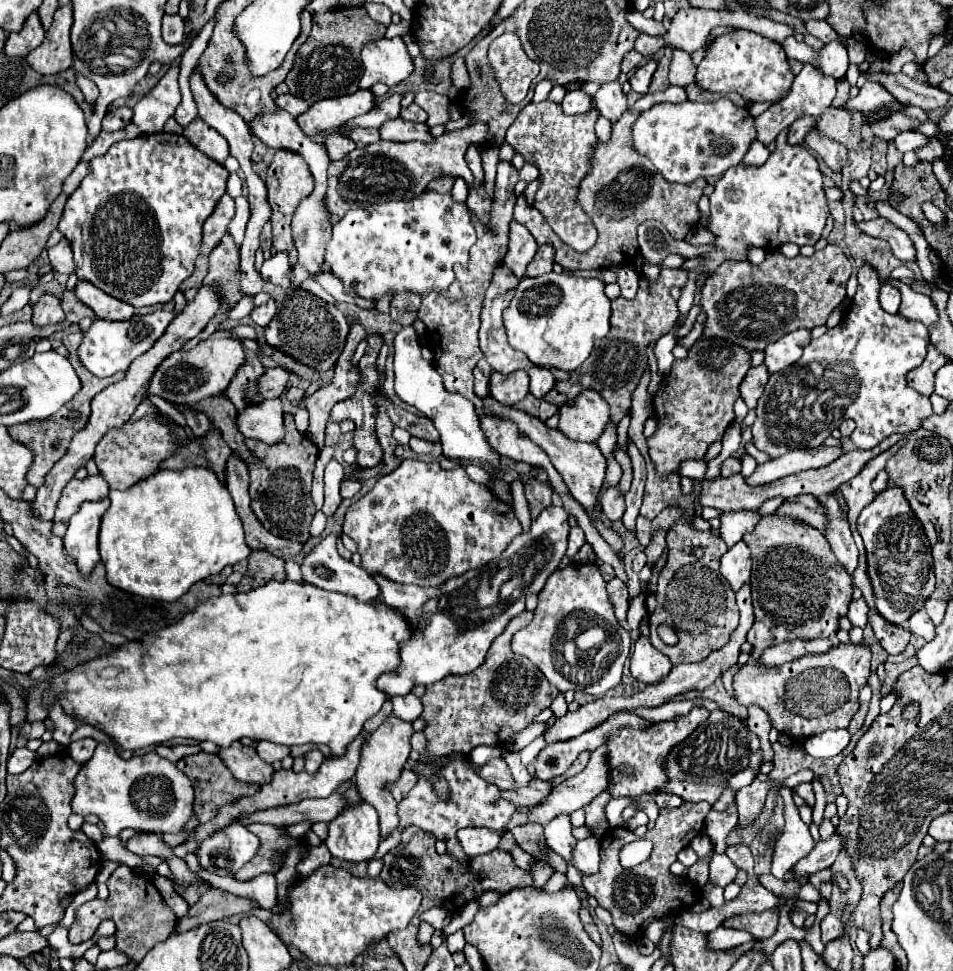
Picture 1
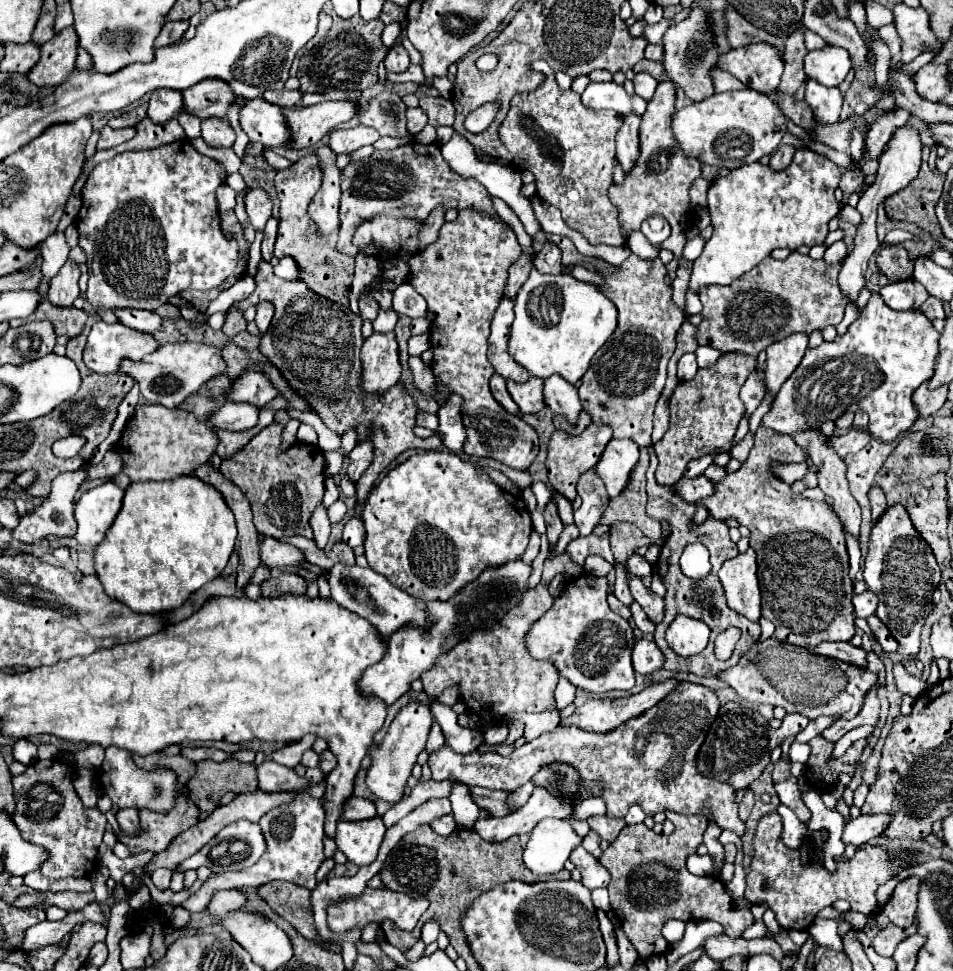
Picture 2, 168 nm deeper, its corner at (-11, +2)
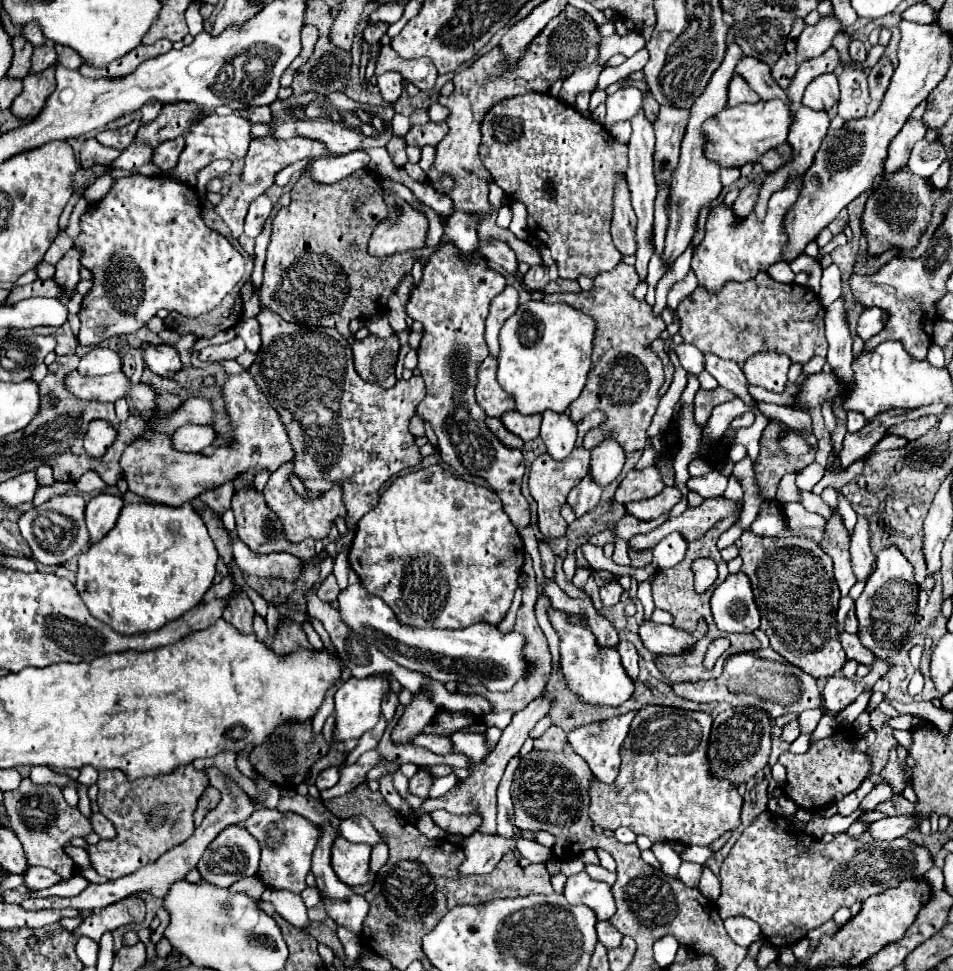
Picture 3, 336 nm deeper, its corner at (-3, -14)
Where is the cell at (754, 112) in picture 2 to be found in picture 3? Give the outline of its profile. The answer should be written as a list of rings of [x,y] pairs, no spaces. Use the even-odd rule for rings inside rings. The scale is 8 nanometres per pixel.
[[[768,100],[758,104],[740,104],[736,108],[724,108],[724,112],[710,116],[704,122],[704,156],[720,168],[742,168],[744,164],[756,164],[768,150],[780,146],[788,138],[792,124],[790,106],[780,100]]]

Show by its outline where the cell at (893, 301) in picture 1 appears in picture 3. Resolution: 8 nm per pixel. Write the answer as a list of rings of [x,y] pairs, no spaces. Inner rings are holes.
[[[866,308],[858,320],[858,334],[864,338],[864,340],[870,340],[872,336],[876,336],[880,332],[880,328],[886,326],[888,322],[888,312],[882,310],[882,308]]]

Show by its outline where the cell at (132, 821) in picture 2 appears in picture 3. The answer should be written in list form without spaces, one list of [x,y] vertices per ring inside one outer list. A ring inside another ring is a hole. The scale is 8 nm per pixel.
[[[94,812],[92,818],[90,818],[90,822],[92,822],[92,826],[94,826],[94,832],[96,832],[100,838],[108,838],[108,840],[112,840],[112,838],[116,836],[116,828],[114,828],[114,824],[112,824],[104,814]]]

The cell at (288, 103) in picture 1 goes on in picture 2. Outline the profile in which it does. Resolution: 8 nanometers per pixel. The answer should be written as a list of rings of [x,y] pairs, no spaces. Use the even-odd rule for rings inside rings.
[[[266,90],[262,94],[262,98],[280,106],[280,108],[292,108],[302,98],[302,92],[300,90],[294,90],[294,92],[290,92],[290,90]]]

